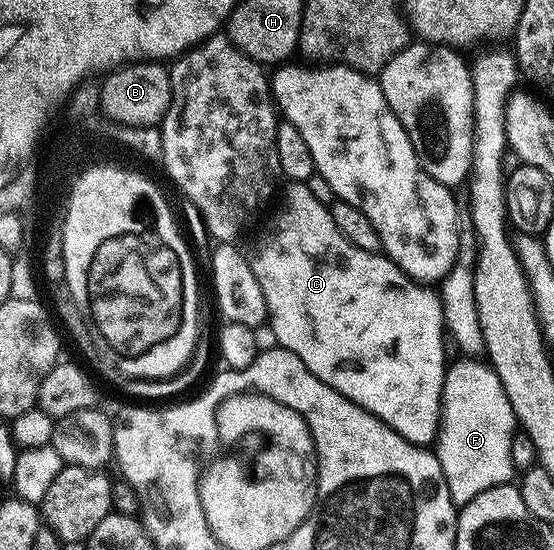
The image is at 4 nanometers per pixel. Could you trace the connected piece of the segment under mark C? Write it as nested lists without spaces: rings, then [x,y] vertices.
[[[291,181],[286,185],[288,186],[287,192],[284,193],[283,200],[279,203],[279,212],[275,215],[275,227],[268,229],[267,236],[256,245],[255,252],[250,252],[249,255],[253,273],[265,293],[267,318],[269,328],[271,327],[272,333],[275,334],[274,342],[280,347],[297,353],[297,357],[301,357],[301,361],[305,361],[305,369],[309,369],[309,373],[313,373],[313,377],[325,381],[325,385],[337,389],[337,393],[341,393],[349,401],[361,405],[369,413],[373,413],[382,423],[392,427],[401,437],[420,445],[434,444],[439,433],[439,412],[443,401],[443,377],[445,374],[445,362],[443,363],[445,324],[440,296],[436,292],[435,295],[431,292],[434,290],[416,283],[386,255],[357,249],[357,245],[350,243],[341,233],[341,229],[337,229],[337,225],[333,225],[330,206],[317,201],[317,198],[313,197],[307,188],[306,182]]]

